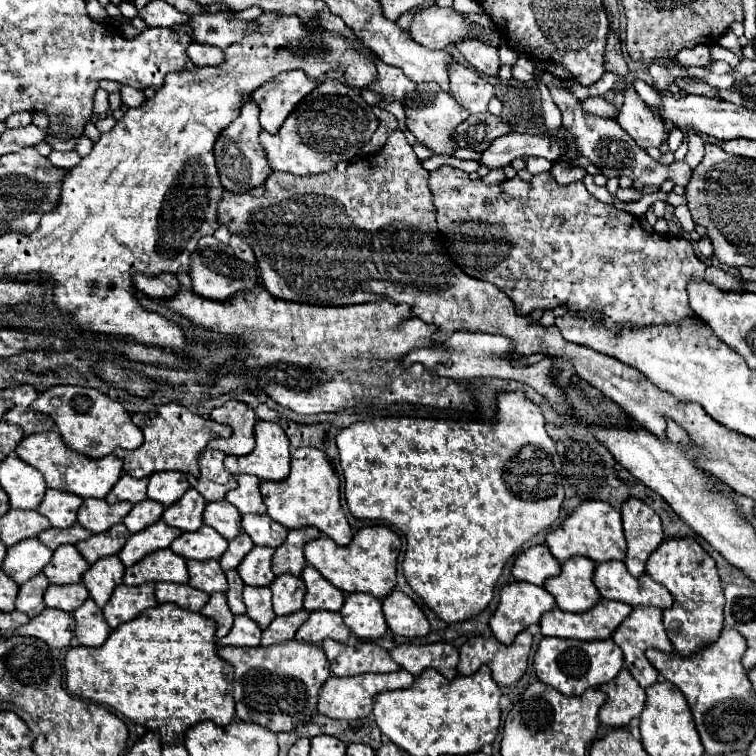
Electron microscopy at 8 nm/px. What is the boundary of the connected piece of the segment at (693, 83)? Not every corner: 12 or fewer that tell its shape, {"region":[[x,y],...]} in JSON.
{"region":[[678,78],[686,94],[720,98],[718,88],[696,78]]}

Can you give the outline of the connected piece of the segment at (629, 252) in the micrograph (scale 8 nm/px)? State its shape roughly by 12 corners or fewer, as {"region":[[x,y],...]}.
{"region":[[430,172],[438,228],[516,312],[696,318],[746,280],[582,180]]}

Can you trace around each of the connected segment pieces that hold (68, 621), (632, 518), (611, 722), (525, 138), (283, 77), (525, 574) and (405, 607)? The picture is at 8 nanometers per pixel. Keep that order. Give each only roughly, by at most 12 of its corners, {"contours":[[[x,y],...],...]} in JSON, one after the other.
{"contours":[[[46,608],[16,630],[50,648],[66,648],[74,634],[70,612]],[[630,498],[622,506],[628,542],[626,568],[644,574],[662,544],[660,518],[648,504]],[[626,668],[602,684],[602,724],[624,728],[646,694]],[[504,134],[480,156],[488,170],[522,156],[556,162],[564,142],[544,134]],[[302,70],[254,90],[260,124],[278,132],[290,110],[322,80]],[[546,544],[518,556],[512,576],[518,582],[544,586],[560,574],[560,562]],[[392,590],[382,600],[388,628],[398,636],[426,636],[430,624],[412,598]]]}

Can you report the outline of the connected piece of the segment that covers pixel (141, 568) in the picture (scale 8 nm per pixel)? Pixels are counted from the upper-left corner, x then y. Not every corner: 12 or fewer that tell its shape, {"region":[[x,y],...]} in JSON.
{"region":[[170,548],[124,572],[126,586],[188,582],[186,560]]}

